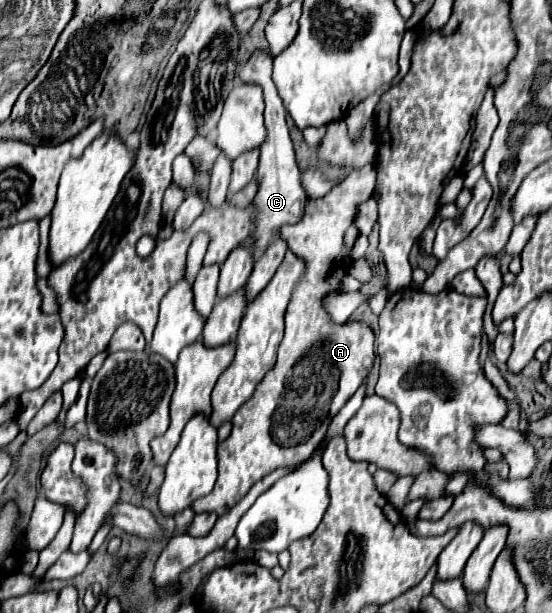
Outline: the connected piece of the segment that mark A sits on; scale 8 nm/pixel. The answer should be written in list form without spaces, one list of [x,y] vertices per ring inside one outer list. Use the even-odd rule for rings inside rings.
[[[373,164],[362,167],[359,177],[357,177],[356,171],[352,171],[328,195],[308,201],[302,221],[298,221],[294,225],[286,225],[286,229],[282,229],[282,239],[286,239],[288,247],[298,257],[302,257],[306,261],[306,265],[308,265],[306,275],[294,289],[294,299],[290,301],[288,311],[286,311],[286,335],[278,349],[278,361],[272,367],[272,371],[266,373],[262,383],[256,387],[252,399],[248,399],[246,405],[242,405],[242,409],[238,409],[238,413],[234,415],[230,437],[218,445],[218,457],[220,457],[218,481],[210,495],[202,497],[202,501],[194,501],[196,513],[214,511],[214,513],[222,515],[230,507],[234,507],[256,481],[260,481],[274,469],[280,469],[280,467],[294,469],[300,463],[304,463],[316,449],[318,441],[322,441],[322,435],[326,433],[326,425],[330,423],[330,419],[356,393],[356,389],[360,387],[360,383],[364,381],[364,377],[368,375],[368,371],[374,365],[374,347],[372,347],[374,333],[372,333],[372,329],[366,323],[358,323],[358,321],[336,325],[336,323],[332,323],[330,315],[324,311],[324,307],[320,303],[324,295],[340,291],[340,279],[346,275],[348,265],[350,265],[350,257],[346,255],[346,251],[342,247],[344,231],[352,225],[356,205],[366,201],[372,195],[372,189],[376,184],[376,170]],[[312,417],[326,417],[326,425],[312,425],[314,423]]]

